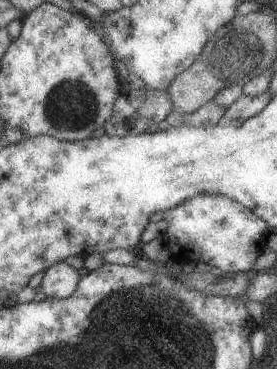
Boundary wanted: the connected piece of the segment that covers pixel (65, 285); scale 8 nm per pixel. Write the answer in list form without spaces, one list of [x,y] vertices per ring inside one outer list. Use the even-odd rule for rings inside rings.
[[[64,261],[51,264],[44,271],[39,289],[47,298],[64,299],[76,288],[82,273]]]

